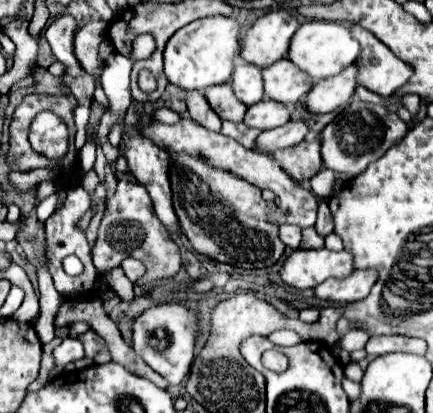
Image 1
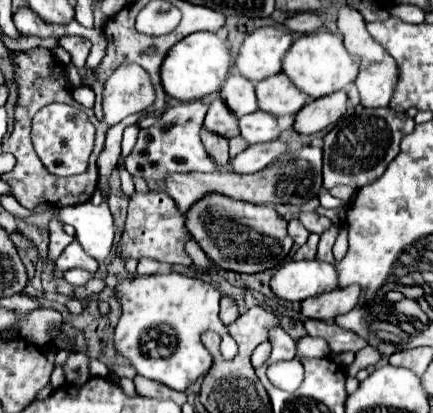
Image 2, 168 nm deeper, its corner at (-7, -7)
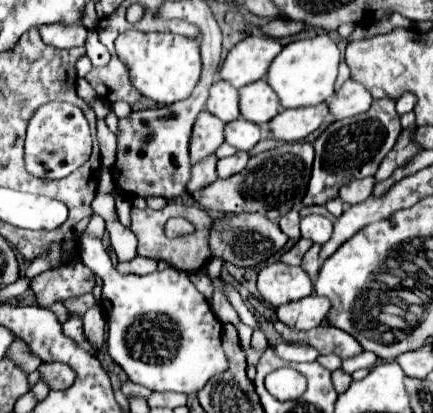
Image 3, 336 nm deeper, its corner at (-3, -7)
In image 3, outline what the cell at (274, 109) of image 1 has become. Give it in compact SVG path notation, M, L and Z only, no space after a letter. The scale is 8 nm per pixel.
M237 118L225 126L225 142L237 150L251 150L261 140L261 126L245 118Z

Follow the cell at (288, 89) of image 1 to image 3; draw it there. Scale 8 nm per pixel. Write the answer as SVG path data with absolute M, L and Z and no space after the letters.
M265 80L243 86L239 90L239 104L241 118L251 120L255 124L265 124L283 110L283 104L279 104L279 96Z

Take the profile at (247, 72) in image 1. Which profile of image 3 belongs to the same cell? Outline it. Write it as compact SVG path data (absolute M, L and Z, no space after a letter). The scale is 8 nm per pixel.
M217 80L209 90L207 110L215 114L223 122L231 122L239 118L239 90L233 88L225 80Z

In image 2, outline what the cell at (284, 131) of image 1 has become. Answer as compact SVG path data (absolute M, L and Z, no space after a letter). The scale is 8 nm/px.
M279 140L263 142L263 144L251 144L239 156L231 158L229 164L231 164L233 172L239 172L239 174L259 172L261 168L269 166L277 156L281 156L285 150L287 150L287 144L279 142Z

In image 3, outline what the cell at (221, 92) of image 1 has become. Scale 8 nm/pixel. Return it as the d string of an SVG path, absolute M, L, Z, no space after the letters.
M203 110L193 126L193 134L191 134L191 160L193 164L207 158L209 154L213 154L223 142L225 142L225 124L215 118L211 112Z

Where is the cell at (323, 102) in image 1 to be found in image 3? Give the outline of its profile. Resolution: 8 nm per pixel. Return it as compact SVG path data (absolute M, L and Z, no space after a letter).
M321 102L317 106L305 106L295 110L283 110L279 116L275 116L269 126L277 140L285 142L299 142L311 132L315 132L325 118L329 116L329 104Z

